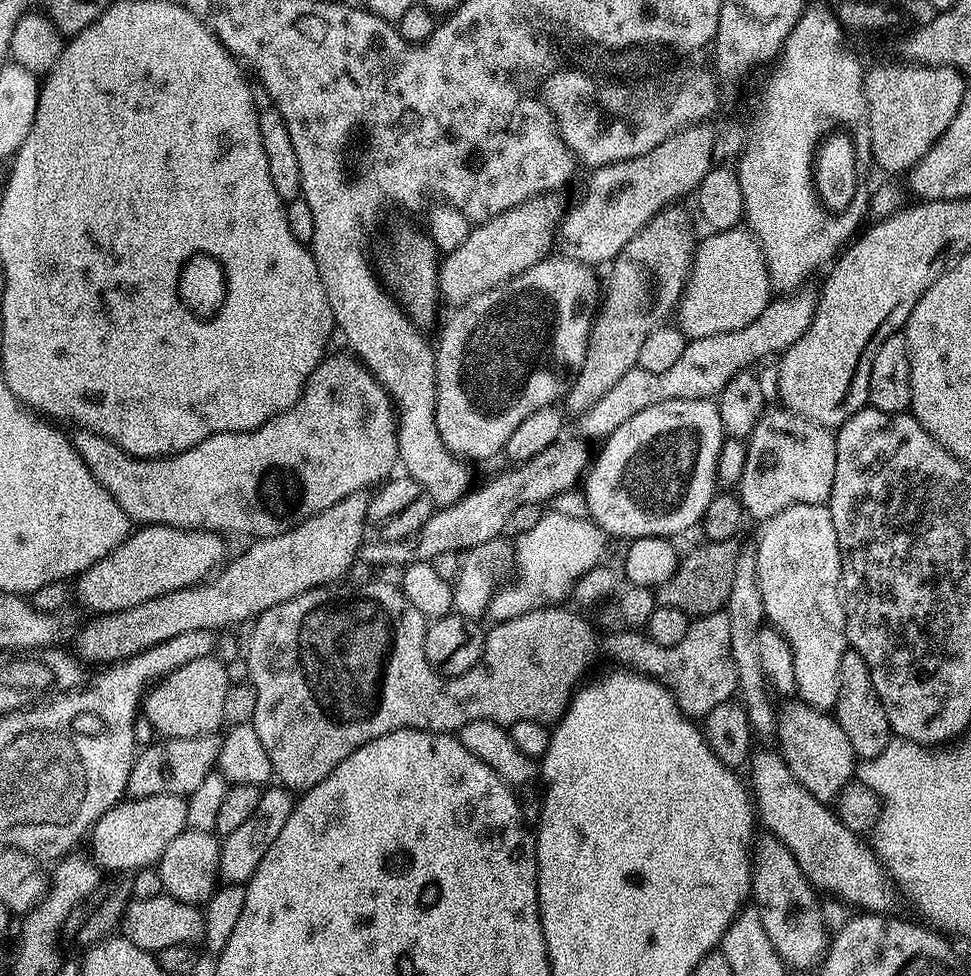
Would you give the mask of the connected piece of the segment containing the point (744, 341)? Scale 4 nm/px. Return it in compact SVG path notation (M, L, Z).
M805 286L797 291L780 294L769 299L766 310L762 310L762 314L758 314L758 318L754 318L754 322L750 322L750 326L742 326L742 330L714 334L710 338L688 340L686 350L682 350L678 362L674 362L674 366L670 366L670 370L662 370L662 374L653 374L650 370L642 370L637 367L626 370L626 374L622 374L621 380L612 389L606 390L606 394L602 394L602 398L598 398L598 402L594 406L590 406L579 415L581 432L579 435L585 441L597 440L600 442L610 434L614 434L614 430L618 430L618 426L622 426L622 422L630 422L630 418L634 418L634 414L639 414L650 406L658 406L662 402L671 400L710 400L719 397L720 391L726 386L726 382L730 382L730 378L734 378L734 374L749 371L753 366L764 362L759 362L759 360L764 360L767 356L779 357L787 348L794 346L794 342L798 342L798 338L802 338L802 334L806 334L816 313L818 299L817 293L813 289L811 292L810 289L811 287Z

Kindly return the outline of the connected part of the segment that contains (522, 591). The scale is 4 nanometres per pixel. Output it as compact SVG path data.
M551 510L543 513L533 529L517 535L513 547L516 578L495 591L487 615L500 623L534 609L563 603L573 593L579 578L603 563L606 542L607 533L587 517L566 516Z

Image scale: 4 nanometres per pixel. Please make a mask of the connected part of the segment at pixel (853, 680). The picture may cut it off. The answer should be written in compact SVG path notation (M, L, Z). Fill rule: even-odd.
M851 650L842 654L834 715L838 726L842 726L842 731L846 734L854 754L861 761L878 758L878 754L882 754L882 750L886 750L886 746L894 738L894 733L888 726L886 710L882 710L882 702L874 690L870 669L866 666L862 654Z

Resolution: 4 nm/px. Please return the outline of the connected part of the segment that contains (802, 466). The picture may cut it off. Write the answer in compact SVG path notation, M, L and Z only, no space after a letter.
M787 410L765 411L746 443L746 466L738 485L740 504L749 517L763 522L795 504L827 505L834 486L836 438L829 429Z

